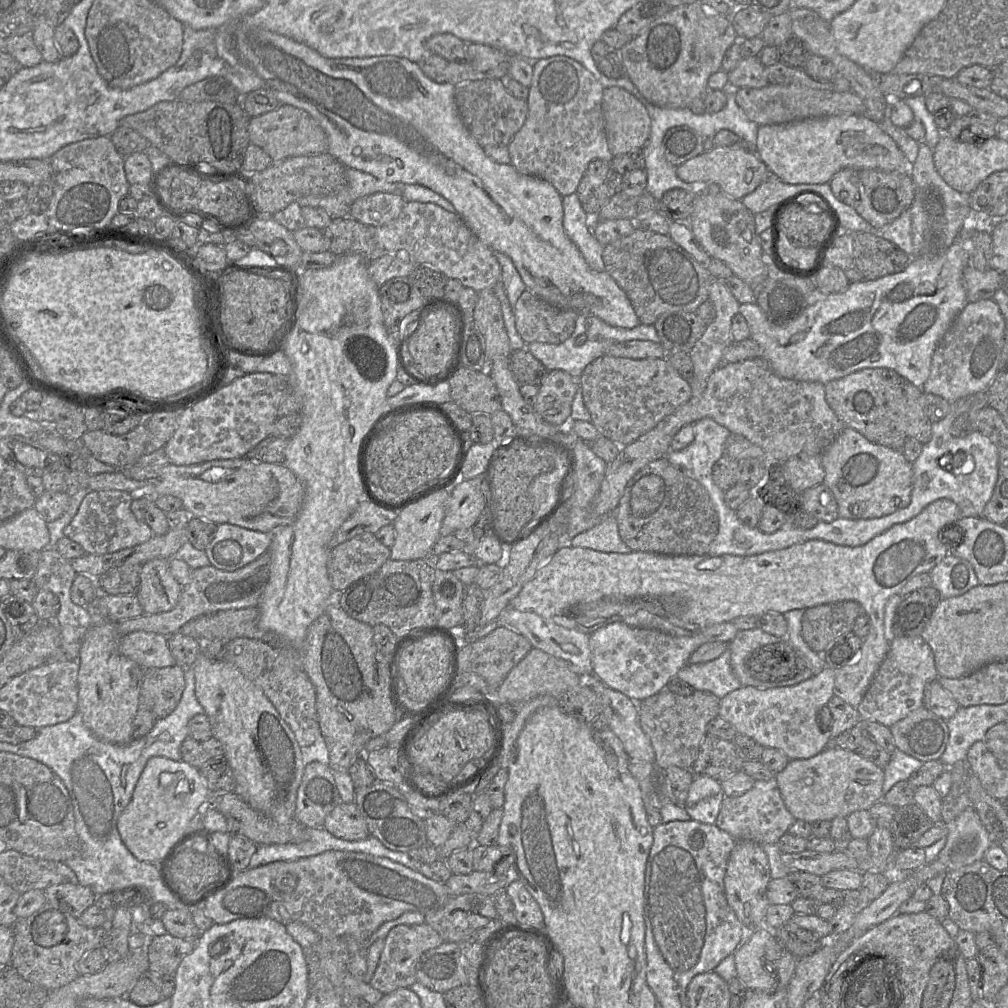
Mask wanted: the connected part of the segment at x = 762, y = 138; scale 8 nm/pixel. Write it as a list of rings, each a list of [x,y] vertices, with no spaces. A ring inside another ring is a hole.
[[[866,115],[807,118],[758,129],[756,150],[767,168],[788,184],[823,184],[843,168],[910,174],[910,163],[890,136]]]

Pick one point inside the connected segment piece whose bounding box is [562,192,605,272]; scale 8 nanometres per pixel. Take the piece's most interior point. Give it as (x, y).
(577, 224)

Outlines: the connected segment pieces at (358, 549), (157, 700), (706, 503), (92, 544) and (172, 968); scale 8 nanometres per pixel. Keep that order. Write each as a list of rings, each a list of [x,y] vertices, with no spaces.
[[[367,532],[335,546],[329,555],[327,572],[333,589],[342,592],[357,580],[376,572],[391,550],[373,533]]]
[[[179,665],[145,669],[141,703],[157,719],[164,718],[177,707],[184,688],[185,670]]]
[[[666,457],[650,462],[640,469],[627,483],[624,493],[615,509],[618,532],[622,541],[631,551],[650,552],[663,555],[703,555],[719,532],[719,518],[712,506],[712,494],[707,493],[707,487],[701,486],[693,477],[677,466],[671,464]]]
[[[119,490],[90,491],[83,498],[64,536],[80,544],[88,554],[108,554],[147,542],[154,535],[150,526],[139,521],[130,509],[131,493]]]
[[[170,934],[155,936],[147,942],[148,970],[161,976],[174,974],[179,963],[190,953],[197,939],[183,939]]]

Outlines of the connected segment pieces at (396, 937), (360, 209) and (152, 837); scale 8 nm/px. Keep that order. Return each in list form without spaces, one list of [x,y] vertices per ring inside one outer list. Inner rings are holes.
[[[428,924],[398,925],[393,927],[384,939],[384,948],[370,985],[383,995],[400,988],[409,988],[417,982],[416,965],[421,955],[444,943],[440,935]]]
[[[378,192],[356,199],[349,216],[368,226],[382,226],[398,218],[406,201],[400,194]]]
[[[152,757],[136,783],[130,803],[118,818],[121,840],[139,861],[158,863],[186,832],[192,818],[210,804],[210,800],[211,792],[200,769],[183,760]]]

